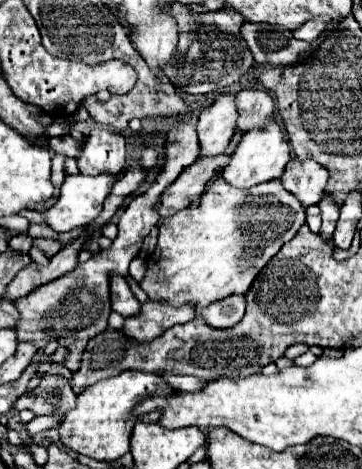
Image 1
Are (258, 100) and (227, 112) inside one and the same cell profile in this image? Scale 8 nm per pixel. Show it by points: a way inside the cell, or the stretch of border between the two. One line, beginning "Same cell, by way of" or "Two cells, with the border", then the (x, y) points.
Two cells, with the border (234, 134), (236, 118), (238, 117), (237, 108), (235, 105), (236, 95)

